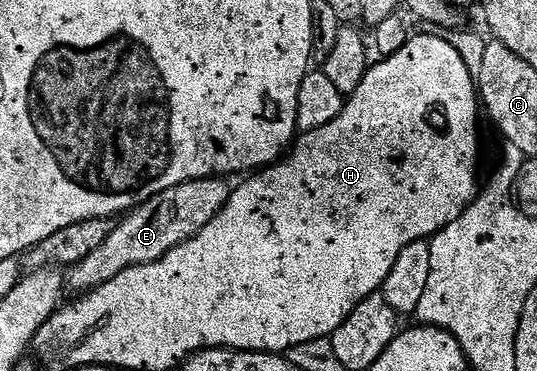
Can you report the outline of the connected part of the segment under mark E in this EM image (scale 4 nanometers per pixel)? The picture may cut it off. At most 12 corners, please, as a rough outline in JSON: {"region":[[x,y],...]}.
{"region":[[226,177],[165,188],[66,271],[90,292],[153,264],[225,208]]}

